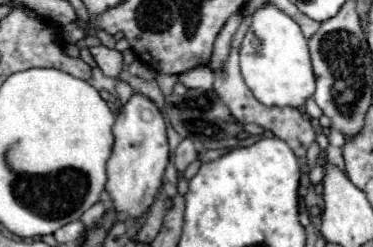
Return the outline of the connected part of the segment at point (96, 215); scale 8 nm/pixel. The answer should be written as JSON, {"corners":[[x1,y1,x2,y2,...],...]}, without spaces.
{"corners":[[97,203,97,205,93,205,91,209,87,209,81,219,83,219,83,223,85,223,87,227,93,227,93,225,97,225,97,223,101,221,103,215,105,215,105,205,103,205,103,203]]}

